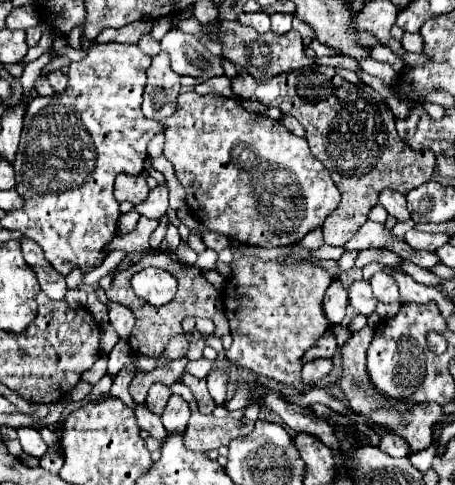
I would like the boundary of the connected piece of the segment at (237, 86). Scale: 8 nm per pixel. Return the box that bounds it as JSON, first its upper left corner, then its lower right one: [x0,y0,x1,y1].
[232,65,434,247]

